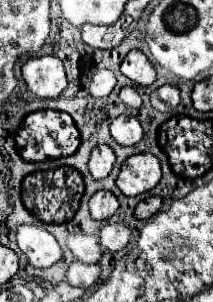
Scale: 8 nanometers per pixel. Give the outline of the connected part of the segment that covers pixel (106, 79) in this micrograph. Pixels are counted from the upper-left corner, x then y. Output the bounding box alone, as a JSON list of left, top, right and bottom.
[91,70,117,96]

